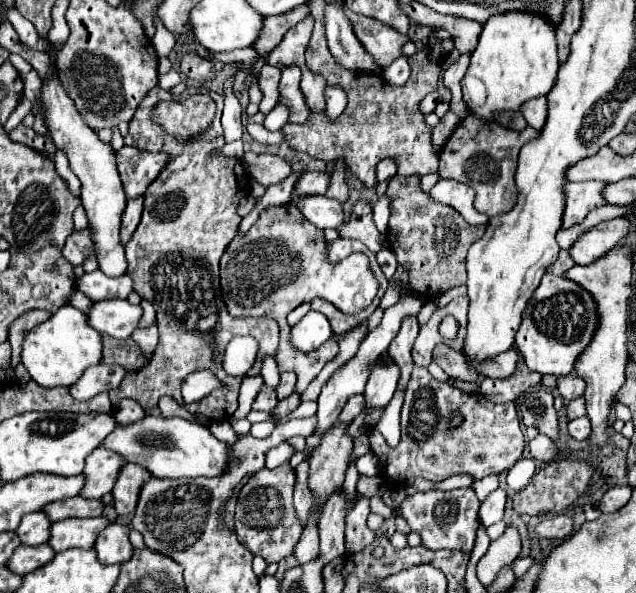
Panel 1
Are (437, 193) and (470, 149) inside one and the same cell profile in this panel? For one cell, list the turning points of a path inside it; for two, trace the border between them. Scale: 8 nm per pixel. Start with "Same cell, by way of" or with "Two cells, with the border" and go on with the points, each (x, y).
Two cells, with the border (440, 178), (468, 183), (476, 194), (476, 199), (474, 199), (475, 208), (490, 219)

